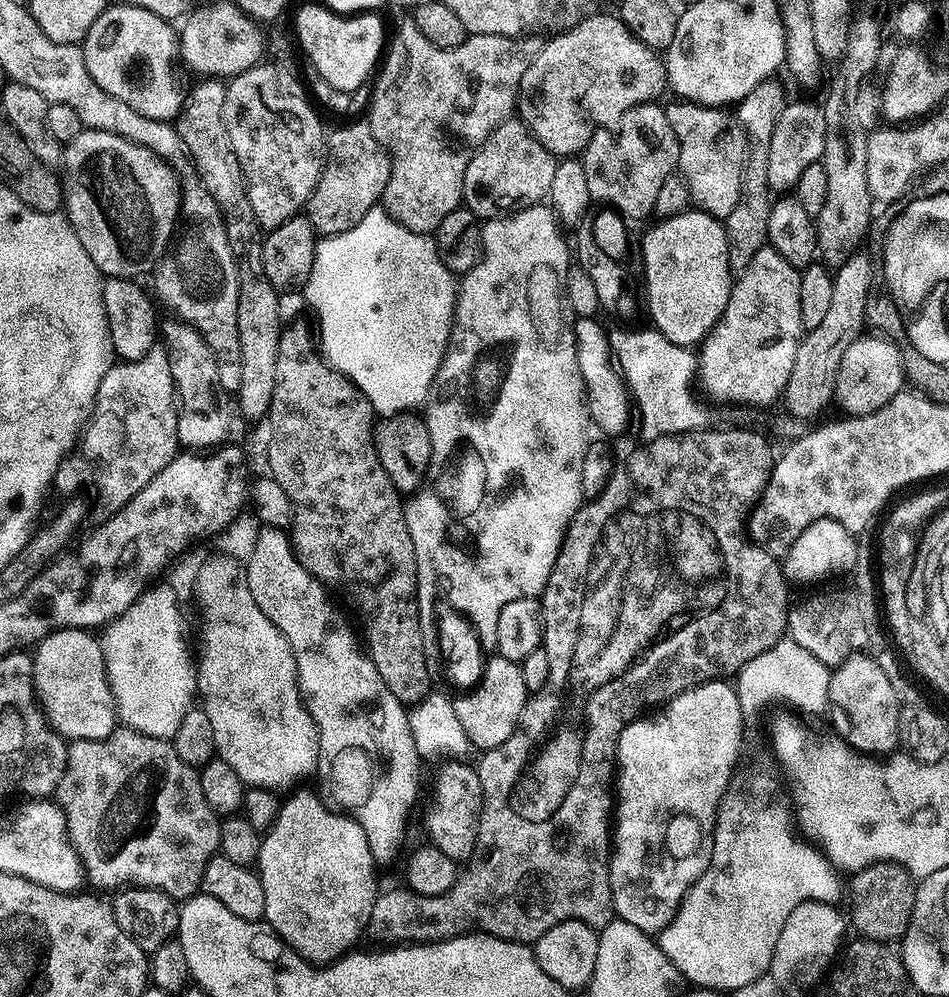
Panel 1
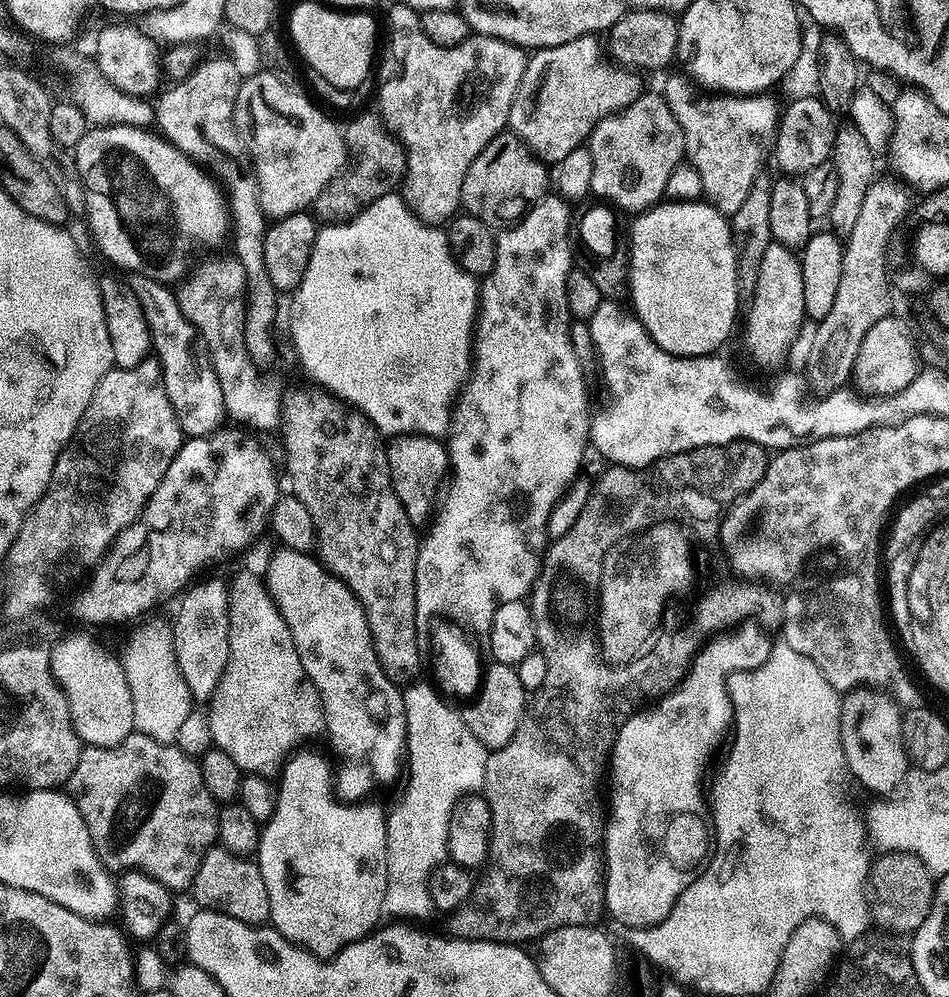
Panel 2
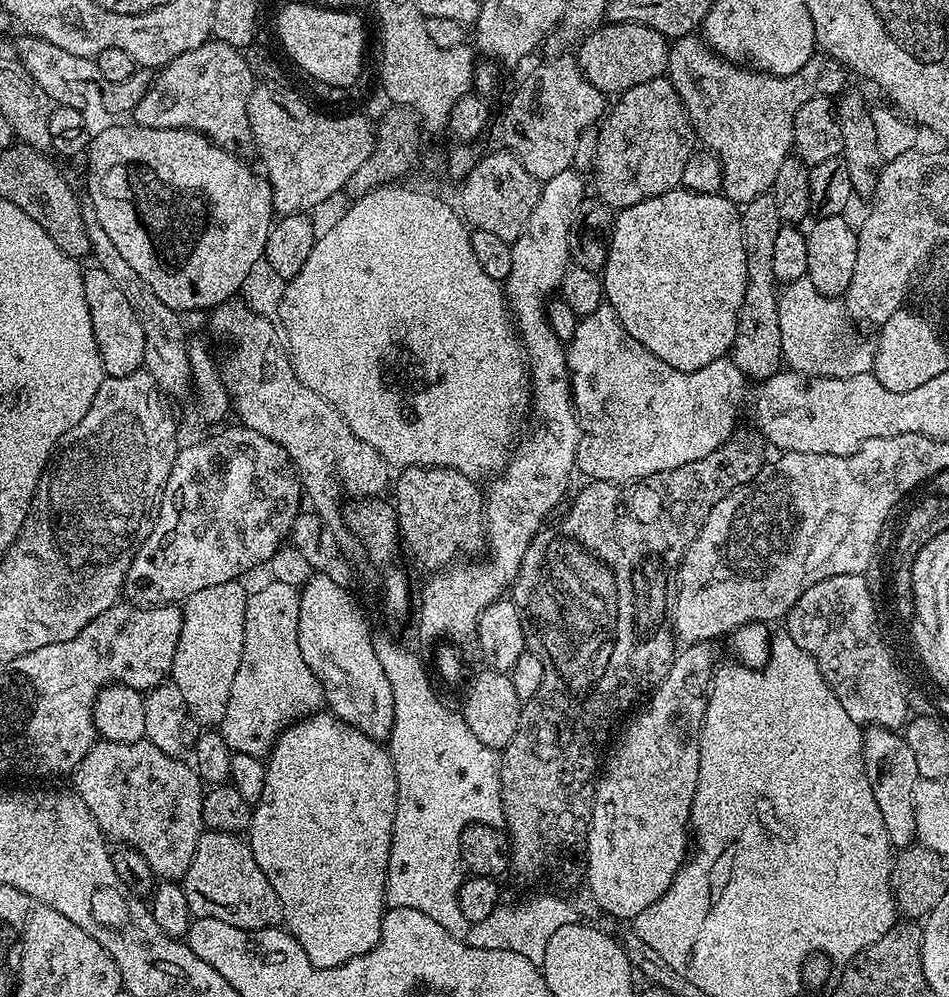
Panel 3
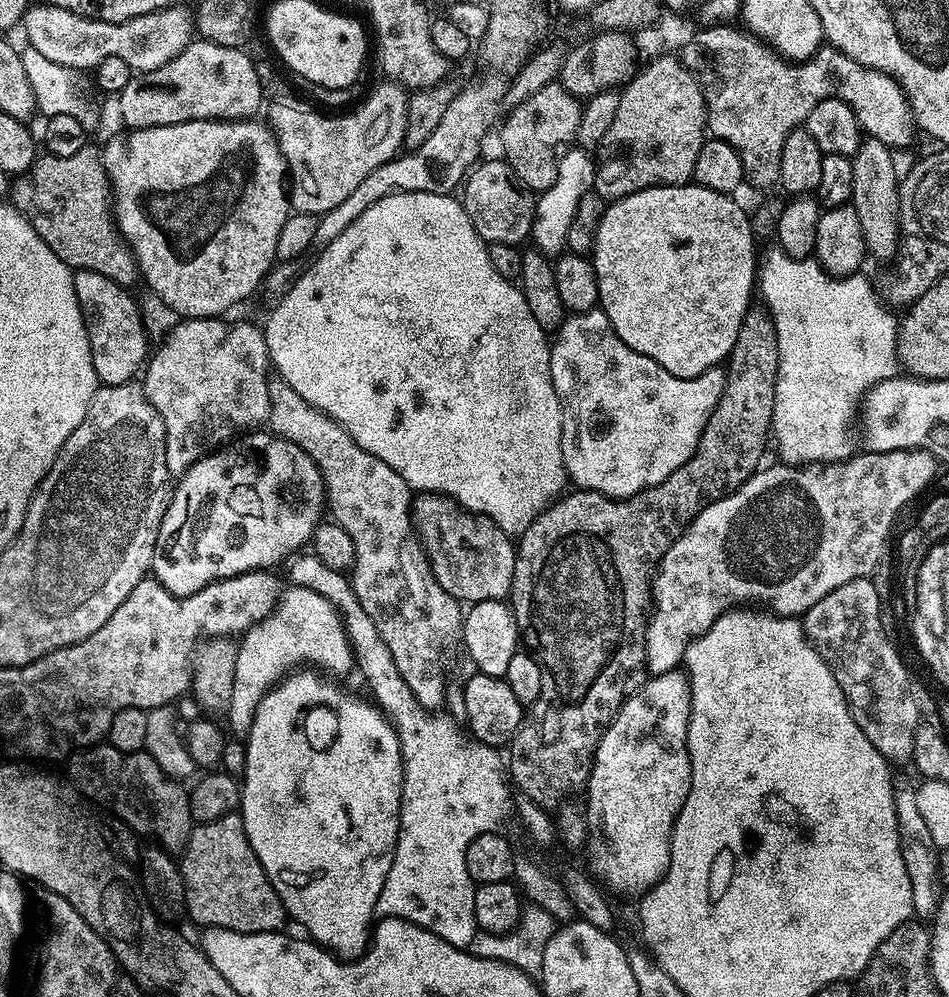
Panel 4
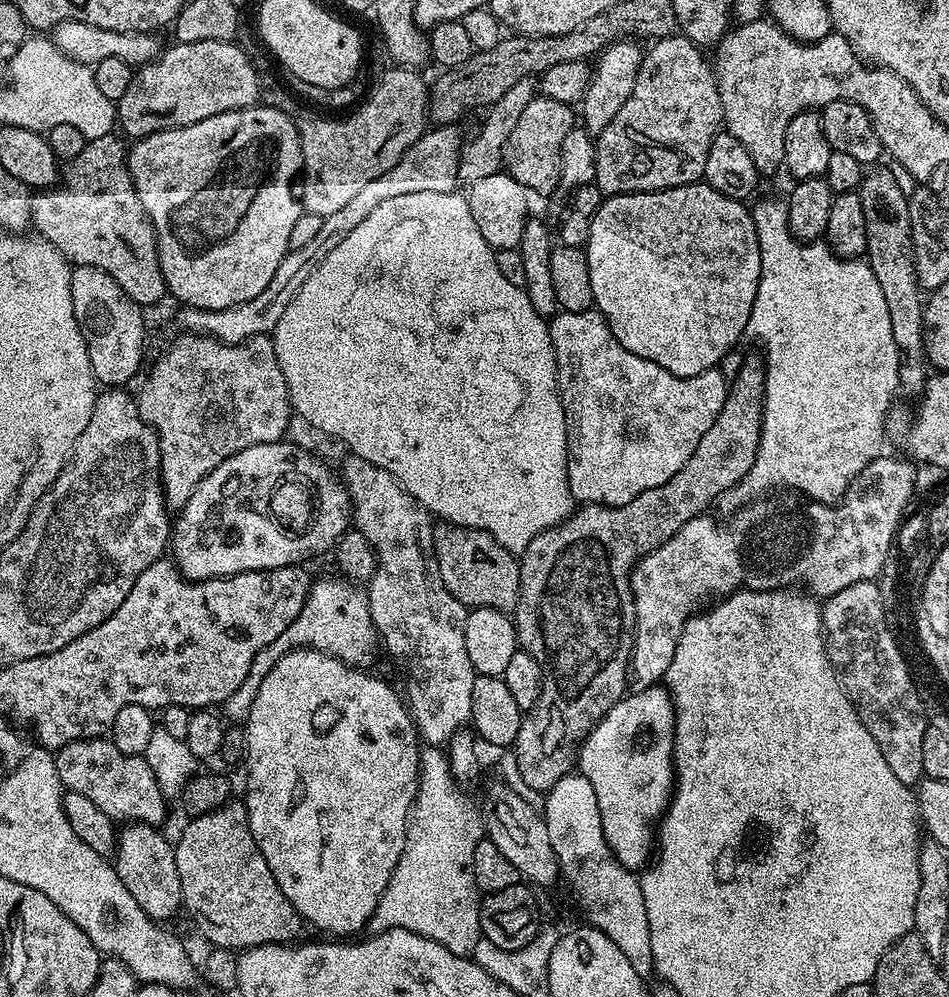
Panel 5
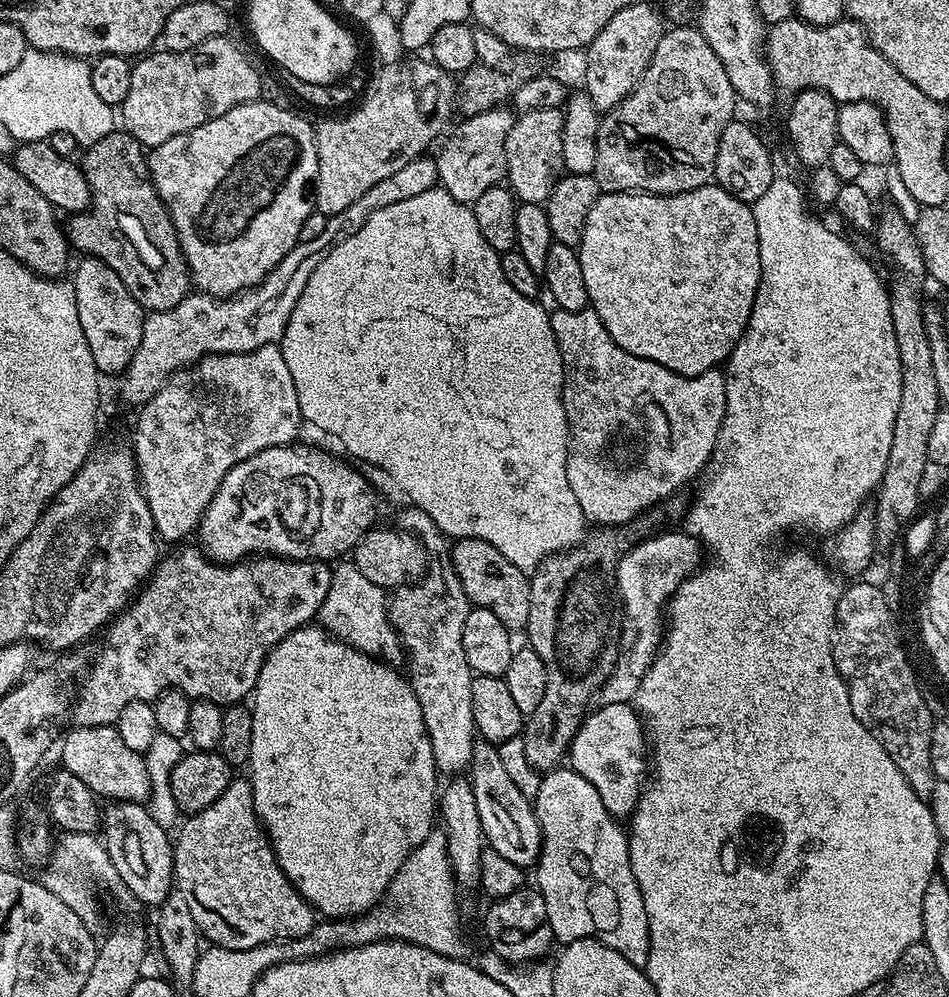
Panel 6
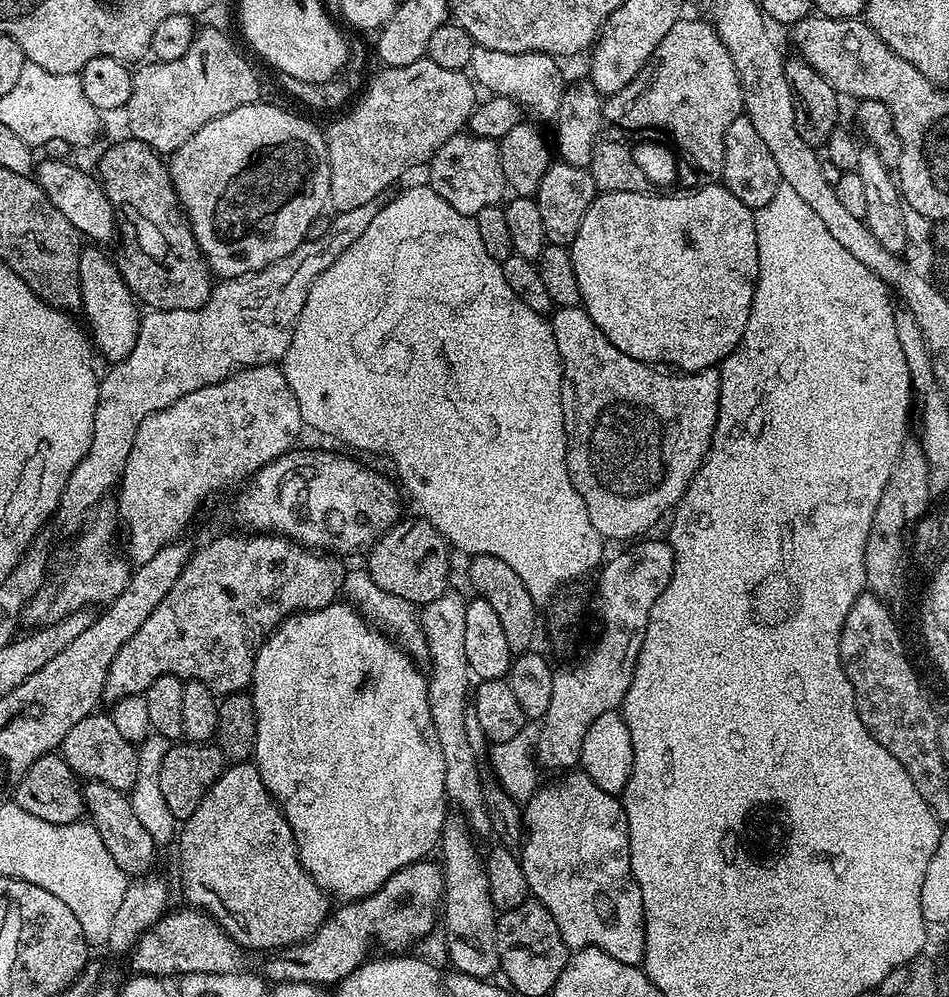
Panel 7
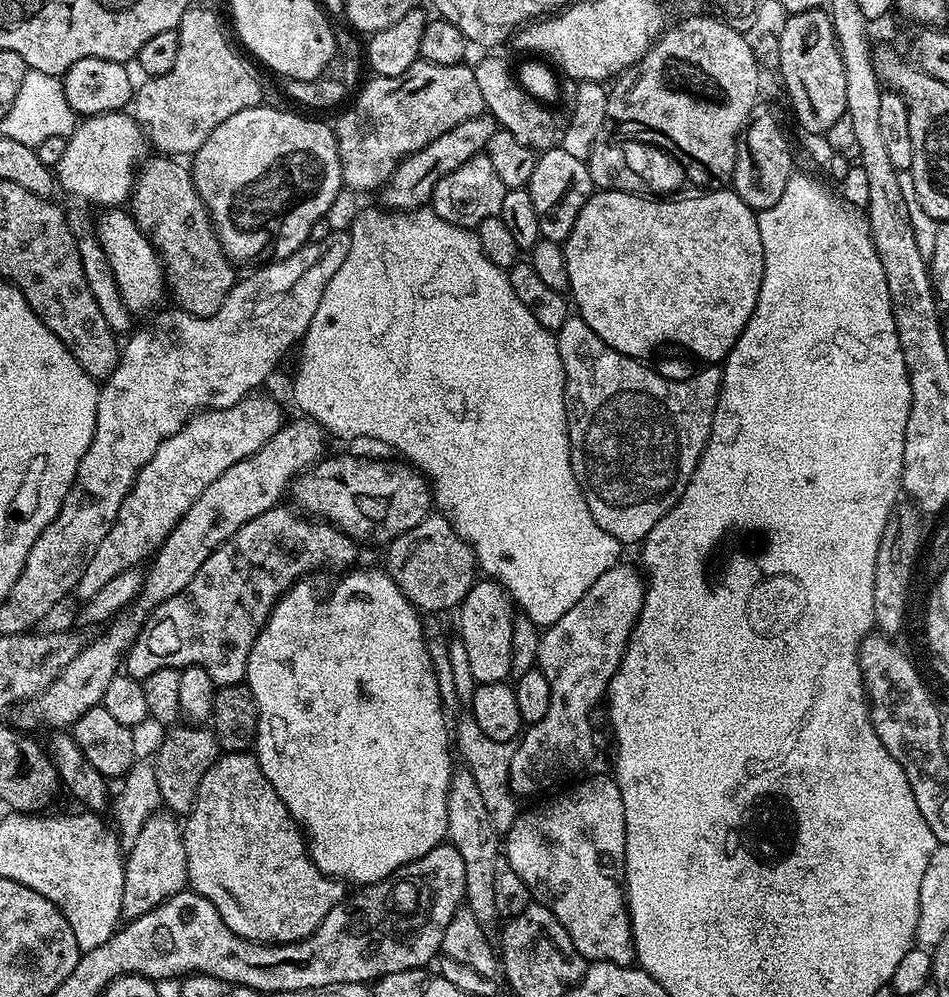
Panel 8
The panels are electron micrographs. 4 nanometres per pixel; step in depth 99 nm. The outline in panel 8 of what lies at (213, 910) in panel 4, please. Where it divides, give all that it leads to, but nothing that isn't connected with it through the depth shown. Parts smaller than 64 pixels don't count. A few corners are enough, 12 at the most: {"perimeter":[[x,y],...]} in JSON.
{"perimeter":[[251,751],[206,770],[191,891],[297,944],[346,895]]}

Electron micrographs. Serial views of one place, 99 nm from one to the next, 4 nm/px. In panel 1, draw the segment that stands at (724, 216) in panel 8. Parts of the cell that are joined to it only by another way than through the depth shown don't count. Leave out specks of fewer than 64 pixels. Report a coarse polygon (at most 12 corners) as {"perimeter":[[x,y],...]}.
{"perimeter":[[699,210],[645,234],[651,327],[699,345],[732,293],[724,225]]}

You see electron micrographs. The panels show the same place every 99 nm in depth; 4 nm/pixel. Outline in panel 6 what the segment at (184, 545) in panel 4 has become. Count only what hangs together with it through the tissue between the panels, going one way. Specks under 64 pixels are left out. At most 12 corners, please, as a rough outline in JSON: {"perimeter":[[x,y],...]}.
{"perimeter":[[299,443],[222,478],[198,525],[217,564],[332,562],[377,523],[347,459]]}

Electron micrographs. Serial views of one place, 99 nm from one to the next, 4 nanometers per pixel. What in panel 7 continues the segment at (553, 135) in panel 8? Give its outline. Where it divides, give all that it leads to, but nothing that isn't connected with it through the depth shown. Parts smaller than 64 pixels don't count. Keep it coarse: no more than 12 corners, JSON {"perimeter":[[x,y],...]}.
{"perimeter":[[477,46],[468,68],[494,96],[555,121],[566,87],[555,59]]}

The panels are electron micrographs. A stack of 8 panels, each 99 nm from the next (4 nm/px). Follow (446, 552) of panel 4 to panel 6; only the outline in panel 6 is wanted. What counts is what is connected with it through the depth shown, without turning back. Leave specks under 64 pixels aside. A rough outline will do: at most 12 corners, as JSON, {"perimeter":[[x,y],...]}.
{"perimeter":[[457,539],[458,587],[509,632],[530,618],[529,573],[490,542]]}

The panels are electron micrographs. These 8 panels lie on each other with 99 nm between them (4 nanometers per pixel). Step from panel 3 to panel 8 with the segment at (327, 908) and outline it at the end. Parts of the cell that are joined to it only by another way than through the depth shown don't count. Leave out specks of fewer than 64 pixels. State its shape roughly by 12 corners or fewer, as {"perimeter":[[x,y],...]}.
{"perimeter":[[297,582],[248,659],[254,755],[314,866],[448,835],[421,613]]}

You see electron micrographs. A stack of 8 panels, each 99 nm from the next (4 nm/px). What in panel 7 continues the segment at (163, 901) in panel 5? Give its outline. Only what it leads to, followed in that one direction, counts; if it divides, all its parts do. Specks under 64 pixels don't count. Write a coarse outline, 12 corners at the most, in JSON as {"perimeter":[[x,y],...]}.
{"perimeter":[[87,781],[90,823],[128,878],[151,873],[158,845],[131,799]]}

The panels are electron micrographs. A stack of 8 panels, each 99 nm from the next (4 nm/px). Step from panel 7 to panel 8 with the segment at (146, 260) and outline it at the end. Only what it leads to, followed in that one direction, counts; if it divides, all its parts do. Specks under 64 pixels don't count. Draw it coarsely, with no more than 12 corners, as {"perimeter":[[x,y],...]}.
{"perimeter":[[152,154],[130,211],[175,307],[213,316],[236,285],[179,159]]}

